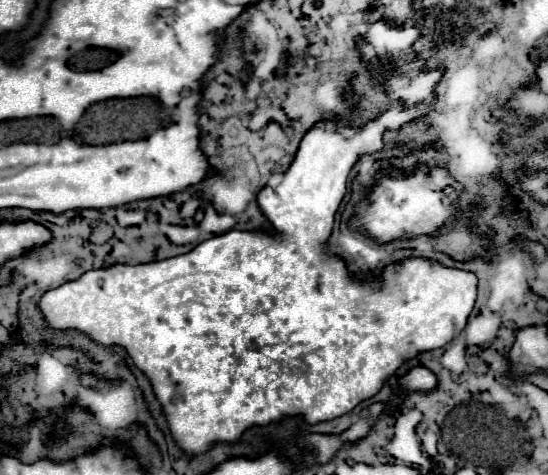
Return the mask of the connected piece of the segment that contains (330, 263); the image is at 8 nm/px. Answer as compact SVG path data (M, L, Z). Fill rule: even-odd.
M377 21L369 27L369 31L363 37L363 45L361 45L363 59L369 61L371 67L377 67L377 65L383 65L383 63L375 63L375 59L383 53L389 53L397 59L399 67L405 71L403 77L393 75L387 81L387 95L391 97L391 107L385 109L379 119L369 121L363 129L351 129L351 127L347 127L345 121L335 121L335 119L321 121L321 123L313 125L313 129L303 137L291 167L283 173L281 183L277 187L267 185L257 195L257 203L259 203L261 211L271 221L271 225L277 229L275 237L269 237L263 231L235 231L233 229L233 231L227 231L225 235L217 235L213 239L207 239L207 241L199 243L187 255L171 257L171 259L165 259L165 261L153 261L153 263L145 263L145 265L113 265L109 269L93 269L93 271L87 271L85 275L81 275L77 281L71 281L71 283L65 283L65 285L57 287L57 289L51 289L41 297L41 311L43 311L45 319L49 321L49 325L53 329L79 329L79 331L87 333L89 337L93 337L97 343L123 345L127 349L127 353L133 357L135 365L151 379L153 391L155 391L157 399L161 401L161 405L167 411L167 421L169 421L171 433L173 433L173 437L177 439L179 447L185 453L199 455L199 453L205 453L217 441L237 441L241 437L241 433L245 429L249 429L251 425L267 425L269 421L279 421L285 415L303 415L305 421L313 425L313 423L329 421L329 419L335 419L343 413L349 413L357 403L361 403L363 399L373 397L381 389L385 379L389 375L393 375L405 359L411 359L421 351L439 349L439 347L451 343L453 337L465 327L467 317L469 317L469 313L473 309L473 303L475 303L475 297L477 297L477 277L473 273L459 271L459 269L449 269L449 267L443 267L435 261L409 259L407 265L403 267L401 279L391 279L389 275L383 275L383 281L379 285L373 277L367 277L367 279L351 277L351 271L349 271L349 267L345 265L343 259L329 257L325 253L325 243L331 235L333 217L339 209L341 199L347 193L347 175L349 175L351 167L355 165L355 161L363 153L373 153L373 151L379 151L383 147L383 131L385 129L399 129L405 121L409 121L413 117L419 117L419 115L425 115L431 109L431 101L435 99L433 87L435 87L437 79L441 79L441 71L433 71L433 73L419 71L421 61L415 59L413 53L411 53L411 45L419 37L419 33L421 31L415 29L415 25L411 21L405 23L403 27L393 27L393 25L387 25L383 21ZM401 99L405 101L405 109L399 103Z

